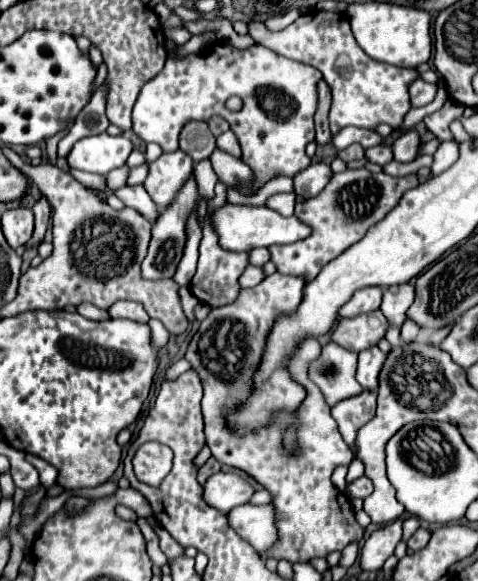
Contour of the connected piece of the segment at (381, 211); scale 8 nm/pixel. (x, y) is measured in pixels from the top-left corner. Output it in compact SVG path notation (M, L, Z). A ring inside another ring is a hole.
M359 168L353 172L355 176L351 178L347 178L347 170L335 174L329 186L325 186L321 194L295 206L295 216L313 228L313 236L289 246L269 246L271 262L277 266L277 272L293 274L293 276L305 274L307 282L311 282L319 274L321 266L337 258L345 248L349 248L349 244L361 240L363 234L369 230L369 226L385 218L397 206L401 196L419 184L417 176L409 180L409 178L393 178L389 174L377 174L377 180L371 180L375 176L369 174L367 168ZM359 190L369 190L369 192L363 194Z

